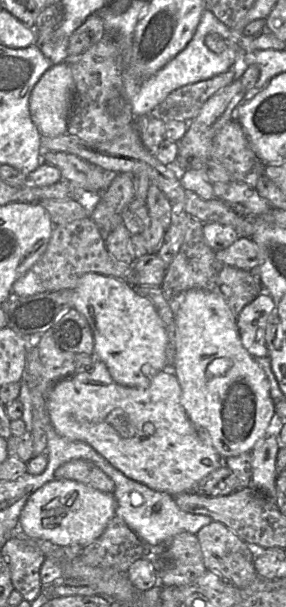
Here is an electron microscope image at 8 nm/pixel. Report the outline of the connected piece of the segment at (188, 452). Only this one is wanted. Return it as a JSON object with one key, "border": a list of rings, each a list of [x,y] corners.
{"border":[[[96,359],[89,370],[62,379],[50,388],[47,410],[50,423],[60,436],[89,444],[127,477],[171,496],[192,492],[203,477],[224,462],[206,431],[195,429],[190,422],[181,404],[181,388],[172,369],[155,373],[145,388],[127,387],[115,382],[107,366]]]}

